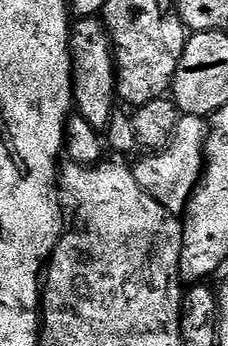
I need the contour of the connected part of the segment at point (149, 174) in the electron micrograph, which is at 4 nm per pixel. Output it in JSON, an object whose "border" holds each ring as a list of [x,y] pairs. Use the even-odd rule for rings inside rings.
{"border":[[[181,114],[172,144],[133,164],[132,170],[138,185],[172,216],[181,216],[187,210],[188,202],[203,176],[208,130],[205,118]]]}

